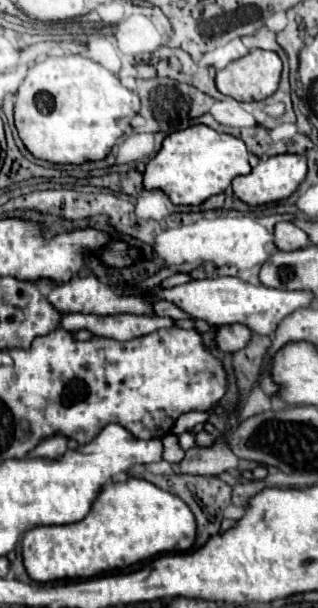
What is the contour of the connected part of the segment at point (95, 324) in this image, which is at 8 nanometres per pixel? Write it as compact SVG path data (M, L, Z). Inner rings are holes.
M66 314L62 316L62 328L68 332L76 330L90 330L96 336L108 336L114 340L132 340L144 334L150 334L160 328L170 328L172 318L158 318L158 316L136 316L136 314L116 314L116 316L96 316L96 314Z

